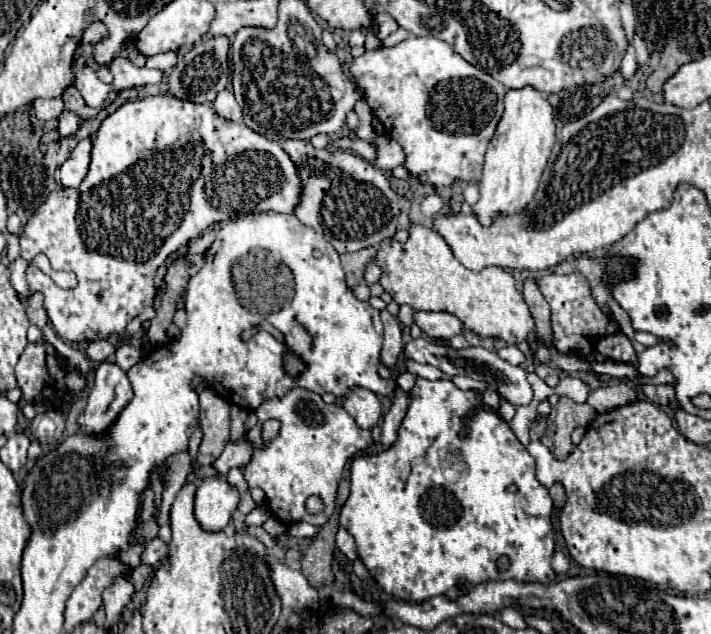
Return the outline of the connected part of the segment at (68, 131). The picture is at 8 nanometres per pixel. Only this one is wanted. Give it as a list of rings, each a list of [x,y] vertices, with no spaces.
[[[62,111],[62,115],[58,117],[58,131],[60,131],[60,137],[70,137],[72,133],[76,133],[78,129],[78,119],[72,111]]]

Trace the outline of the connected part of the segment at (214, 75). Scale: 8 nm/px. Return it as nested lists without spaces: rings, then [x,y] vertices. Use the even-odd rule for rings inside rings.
[[[220,35],[208,41],[202,41],[192,51],[178,57],[174,71],[170,71],[164,77],[168,87],[166,95],[174,95],[182,101],[192,101],[192,103],[214,103],[216,95],[228,87],[228,73],[230,73],[228,53],[230,53],[230,39],[226,35]]]

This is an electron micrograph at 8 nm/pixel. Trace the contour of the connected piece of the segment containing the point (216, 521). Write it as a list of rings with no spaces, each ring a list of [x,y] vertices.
[[[226,477],[204,479],[196,491],[194,515],[206,531],[222,531],[240,501],[238,491],[228,485]]]

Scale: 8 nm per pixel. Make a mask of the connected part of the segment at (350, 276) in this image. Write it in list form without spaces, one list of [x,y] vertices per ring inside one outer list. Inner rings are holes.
[[[368,247],[368,249],[360,249],[356,253],[340,255],[342,267],[346,271],[346,285],[350,289],[354,289],[362,281],[362,277],[364,277],[364,263],[370,263],[370,259],[374,257],[374,253],[376,253],[376,249]]]

